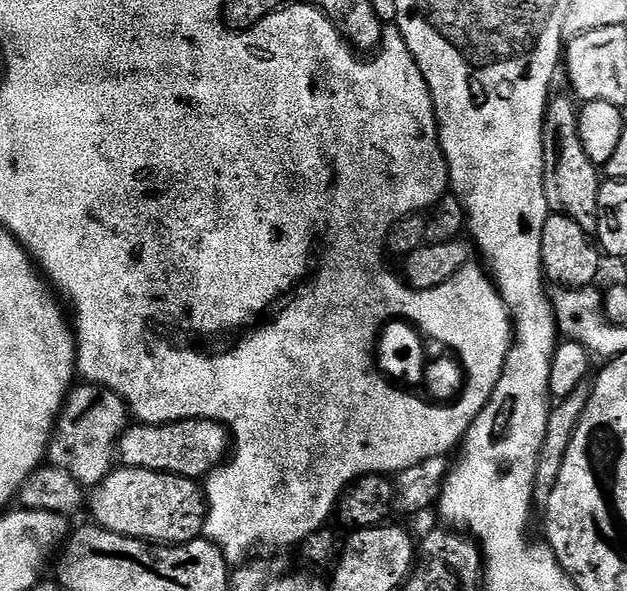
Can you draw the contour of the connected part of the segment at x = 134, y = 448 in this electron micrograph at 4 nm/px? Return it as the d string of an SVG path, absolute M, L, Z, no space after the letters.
M206 419L164 423L162 426L133 423L125 428L115 446L118 462L125 467L169 472L172 475L202 480L216 467L226 462L231 440L222 423Z

